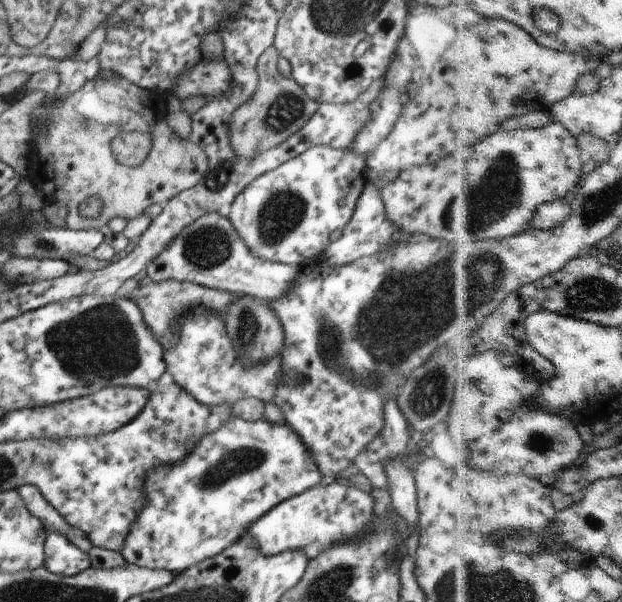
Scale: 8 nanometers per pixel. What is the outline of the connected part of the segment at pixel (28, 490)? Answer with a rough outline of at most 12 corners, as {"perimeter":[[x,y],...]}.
{"perimeter":[[37,487],[18,492],[27,511],[48,535],[64,535],[86,554],[93,547],[82,531],[67,523]]}

